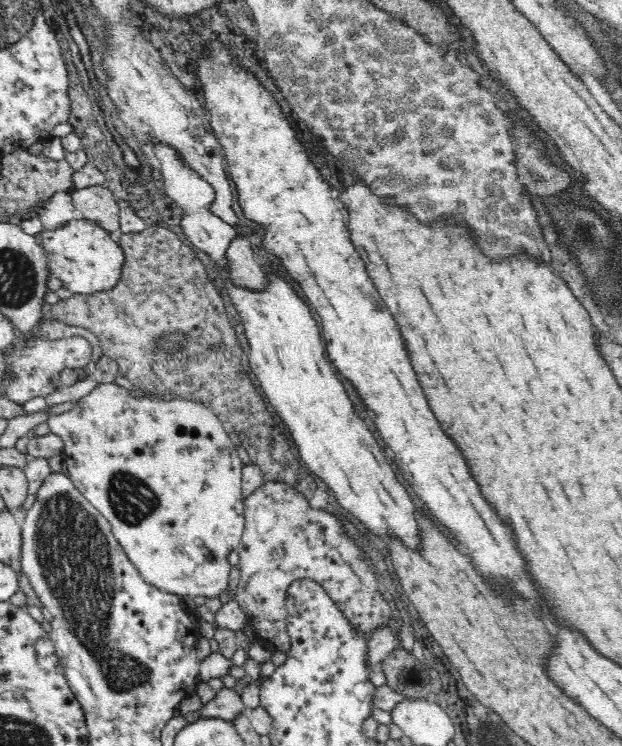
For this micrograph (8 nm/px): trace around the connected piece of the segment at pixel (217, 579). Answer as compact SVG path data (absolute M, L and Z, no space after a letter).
M100 383L88 396L80 398L76 406L64 414L48 418L47 423L52 433L60 436L64 441L62 458L64 470L68 470L68 478L80 489L80 492L100 511L100 514L110 523L114 537L128 555L128 559L138 569L142 578L157 589L176 594L178 597L206 597L217 598L228 593L228 582L232 566L228 561L228 554L236 550L241 534L244 530L244 503L243 490L241 489L242 461L236 452L236 446L228 437L228 431L216 414L210 408L181 398L167 400L150 399L146 396L134 397L130 390L120 387L117 383Z

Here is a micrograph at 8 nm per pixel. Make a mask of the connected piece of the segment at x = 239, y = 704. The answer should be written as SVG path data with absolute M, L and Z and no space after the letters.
M223 687L215 692L215 697L203 703L198 710L200 718L221 718L232 721L238 714L248 711L242 697L233 688Z

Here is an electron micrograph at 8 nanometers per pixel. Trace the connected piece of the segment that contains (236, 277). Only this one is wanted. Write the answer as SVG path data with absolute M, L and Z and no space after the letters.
M236 235L225 252L228 261L229 280L234 286L260 292L266 286L266 273L254 258L254 250L248 237Z

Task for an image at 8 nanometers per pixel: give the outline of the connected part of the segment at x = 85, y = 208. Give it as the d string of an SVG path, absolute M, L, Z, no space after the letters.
M106 185L90 186L70 194L80 218L94 221L109 233L118 230L119 204Z

